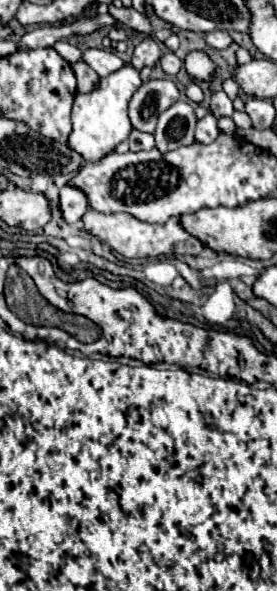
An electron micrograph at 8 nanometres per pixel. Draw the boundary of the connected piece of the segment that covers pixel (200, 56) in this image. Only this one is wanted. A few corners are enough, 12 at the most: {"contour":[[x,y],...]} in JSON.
{"contour":[[189,51],[183,67],[193,81],[215,79],[217,65],[205,51]]}

